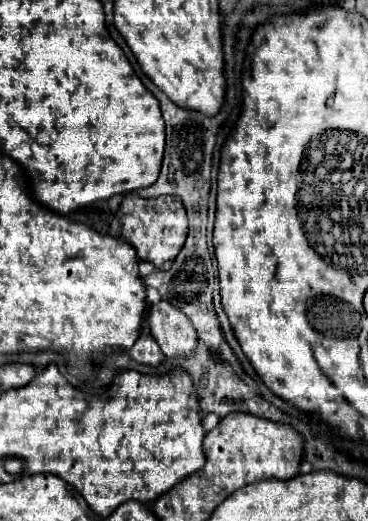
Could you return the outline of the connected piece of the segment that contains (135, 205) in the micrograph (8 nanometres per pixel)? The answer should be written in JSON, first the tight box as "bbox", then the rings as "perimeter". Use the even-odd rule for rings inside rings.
{"bbox":[110,194,188,268],"perimeter":[[[136,194],[124,196],[120,208],[116,212],[114,222],[110,224],[110,234],[116,238],[124,238],[136,248],[136,254],[144,262],[152,262],[156,268],[170,268],[174,258],[184,246],[188,232],[186,210],[182,200],[176,196],[158,196],[158,198],[140,198]]]}

